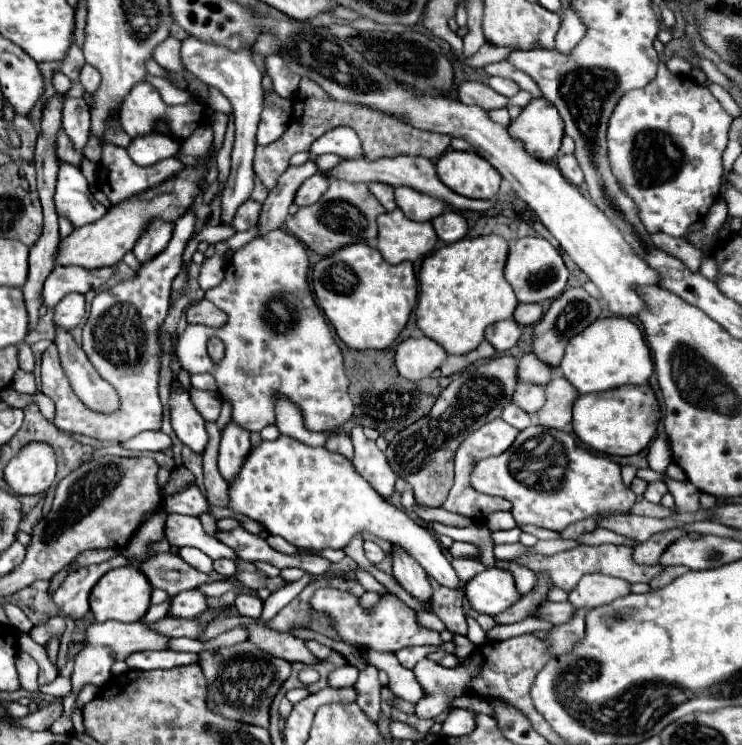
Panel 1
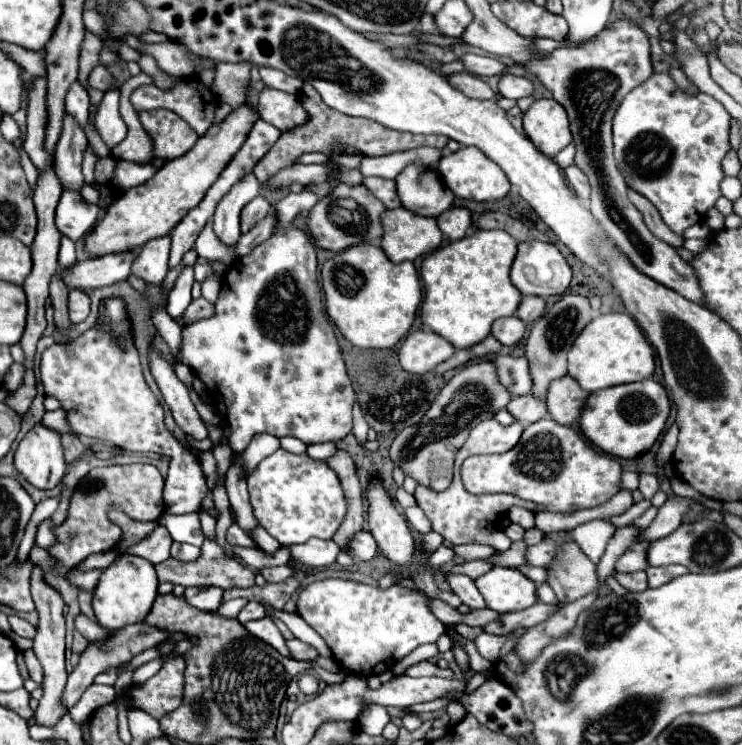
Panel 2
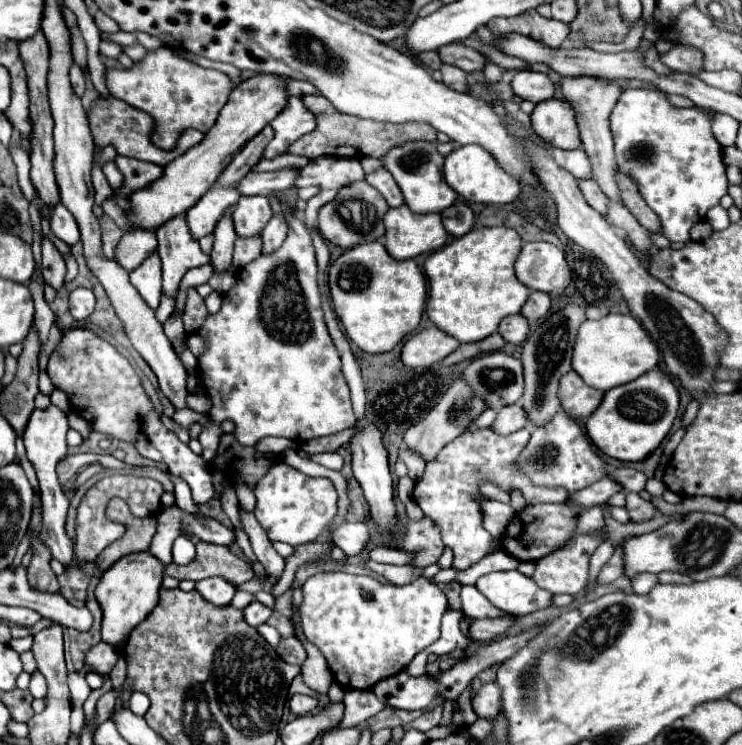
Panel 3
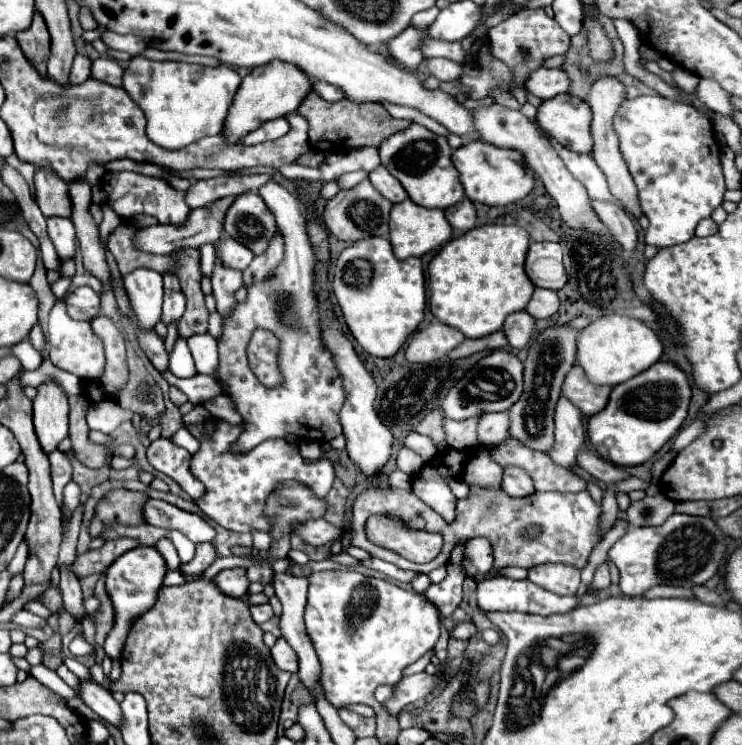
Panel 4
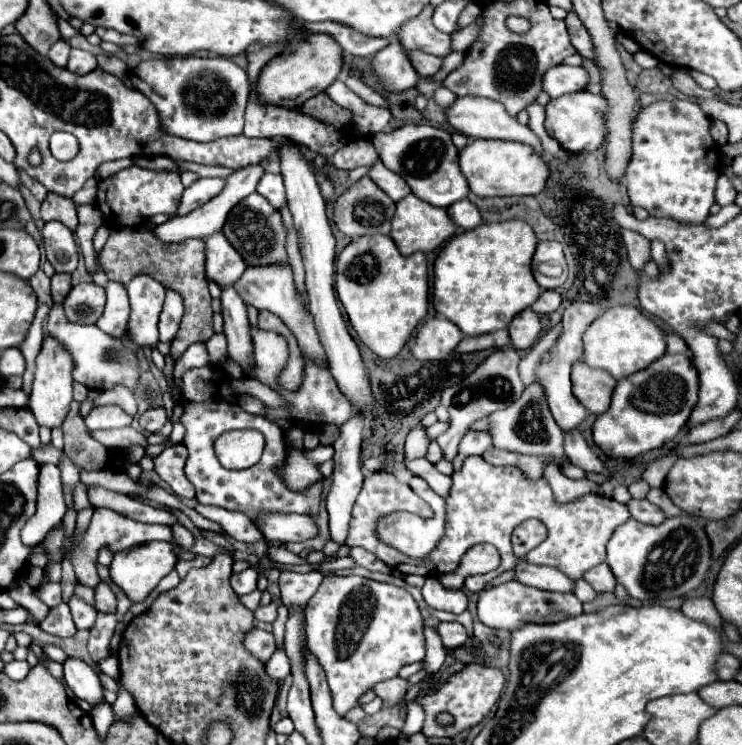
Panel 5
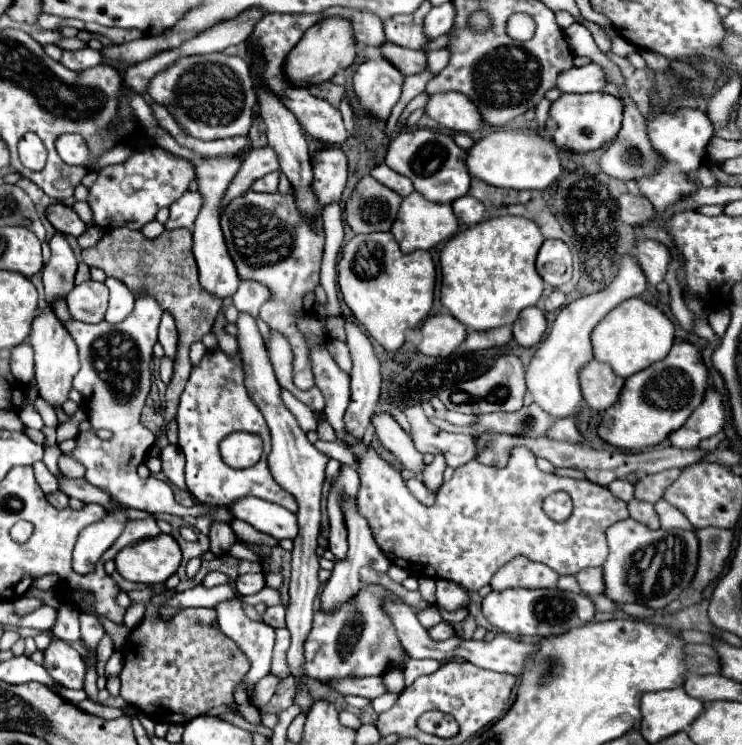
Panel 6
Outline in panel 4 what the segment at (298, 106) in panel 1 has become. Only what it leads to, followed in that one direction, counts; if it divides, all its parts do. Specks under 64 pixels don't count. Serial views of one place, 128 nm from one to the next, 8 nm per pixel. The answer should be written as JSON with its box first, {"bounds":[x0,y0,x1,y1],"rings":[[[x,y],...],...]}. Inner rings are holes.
{"bounds":[298,92,412,152],"rings":[[[316,92],[308,94],[298,110],[310,124],[310,146],[322,152],[348,152],[364,146],[380,146],[380,142],[392,136],[392,132],[404,130],[412,124],[410,120],[392,118],[380,104],[352,104],[352,100],[326,102],[316,96]]]}

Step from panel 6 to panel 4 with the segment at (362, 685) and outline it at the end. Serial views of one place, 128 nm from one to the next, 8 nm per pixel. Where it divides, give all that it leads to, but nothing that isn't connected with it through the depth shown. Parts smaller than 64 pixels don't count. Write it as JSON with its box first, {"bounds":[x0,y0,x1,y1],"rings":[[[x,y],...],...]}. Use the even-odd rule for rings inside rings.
{"bounds":[382,672,440,716],"rings":[[[426,672],[402,676],[402,680],[396,682],[396,686],[394,686],[392,696],[382,706],[388,710],[390,716],[398,716],[404,706],[408,706],[420,698],[426,698],[434,690],[438,680],[440,678],[436,678],[434,674],[426,674]]]}

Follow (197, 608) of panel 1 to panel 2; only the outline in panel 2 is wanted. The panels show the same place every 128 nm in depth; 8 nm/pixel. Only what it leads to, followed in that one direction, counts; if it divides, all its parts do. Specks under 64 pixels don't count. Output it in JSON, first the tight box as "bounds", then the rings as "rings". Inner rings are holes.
{"bounds":[184,588,222,610],"rings":[[[186,588],[184,598],[200,610],[218,610],[222,604],[222,588]]]}

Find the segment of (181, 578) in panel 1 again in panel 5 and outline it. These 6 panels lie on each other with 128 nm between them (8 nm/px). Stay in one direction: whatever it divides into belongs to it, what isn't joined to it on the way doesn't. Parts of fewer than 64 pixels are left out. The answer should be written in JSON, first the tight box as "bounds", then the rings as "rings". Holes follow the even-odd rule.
{"bounds":[172,524,194,547],"rings":[[[172,524],[172,534],[180,547],[190,547],[194,544],[193,535],[182,524]]]}

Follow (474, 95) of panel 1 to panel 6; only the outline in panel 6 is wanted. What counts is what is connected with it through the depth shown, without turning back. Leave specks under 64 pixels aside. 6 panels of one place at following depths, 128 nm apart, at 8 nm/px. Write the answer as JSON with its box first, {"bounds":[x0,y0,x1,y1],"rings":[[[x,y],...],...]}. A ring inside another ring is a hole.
{"bounds":[378,42,426,76],"rings":[[[384,42],[378,50],[380,50],[382,58],[386,58],[392,66],[396,66],[406,76],[426,70],[426,54],[420,50],[408,50],[408,48],[396,46],[392,42]]]}

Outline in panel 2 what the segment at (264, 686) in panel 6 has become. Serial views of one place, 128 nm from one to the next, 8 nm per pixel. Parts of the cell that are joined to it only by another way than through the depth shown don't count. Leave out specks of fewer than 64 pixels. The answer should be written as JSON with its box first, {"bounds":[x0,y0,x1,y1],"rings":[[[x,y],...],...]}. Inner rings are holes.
{"bounds":[286,638,318,660],"rings":[[[298,638],[286,640],[286,646],[288,646],[288,650],[290,650],[290,656],[296,658],[296,660],[314,660],[314,658],[318,656],[318,652],[316,652],[312,646],[300,642]]]}

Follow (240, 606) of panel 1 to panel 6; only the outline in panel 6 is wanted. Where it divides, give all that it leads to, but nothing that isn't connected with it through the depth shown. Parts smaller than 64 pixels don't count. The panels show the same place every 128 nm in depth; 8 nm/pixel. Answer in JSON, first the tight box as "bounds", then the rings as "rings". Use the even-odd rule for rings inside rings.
{"bounds":[262,606,286,628],"rings":[[[270,606],[270,608],[266,610],[266,614],[262,616],[262,620],[264,620],[266,624],[270,624],[272,628],[284,628],[284,626],[286,626],[284,614],[286,614],[286,608],[284,608],[284,606]]]}

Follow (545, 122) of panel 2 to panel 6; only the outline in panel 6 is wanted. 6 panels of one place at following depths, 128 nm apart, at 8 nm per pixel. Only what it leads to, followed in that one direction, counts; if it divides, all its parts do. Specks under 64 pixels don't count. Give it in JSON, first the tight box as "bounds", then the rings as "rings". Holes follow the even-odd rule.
{"bounds":[546,92,624,152],"rings":[[[606,92],[594,94],[562,94],[552,102],[550,116],[546,120],[546,136],[556,142],[560,150],[590,152],[598,150],[616,138],[624,114],[624,102],[618,96]]]}

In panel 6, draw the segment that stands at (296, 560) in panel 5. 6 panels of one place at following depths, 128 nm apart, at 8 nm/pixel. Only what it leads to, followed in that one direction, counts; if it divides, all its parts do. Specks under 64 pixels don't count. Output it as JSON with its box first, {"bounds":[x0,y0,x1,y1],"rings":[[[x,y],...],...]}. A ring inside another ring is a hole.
{"bounds":[64,296,210,574],"rings":[[[138,296],[132,314],[128,314],[126,320],[120,324],[86,324],[86,322],[64,322],[68,332],[74,336],[80,352],[80,372],[74,378],[74,388],[84,398],[86,416],[90,422],[90,430],[80,432],[76,436],[76,450],[72,452],[72,458],[76,458],[80,464],[84,464],[86,474],[84,478],[104,490],[112,502],[118,506],[114,510],[106,510],[104,516],[96,522],[84,528],[76,542],[76,572],[88,574],[100,560],[100,556],[116,542],[120,532],[124,530],[124,524],[128,522],[126,510],[142,510],[150,516],[156,516],[160,512],[164,514],[176,514],[182,518],[188,516],[210,516],[210,510],[206,506],[190,506],[184,508],[176,504],[172,488],[168,482],[159,480],[153,475],[148,478],[140,478],[136,468],[144,462],[148,450],[154,444],[154,434],[140,424],[140,414],[146,402],[146,396],[150,392],[150,362],[152,362],[152,348],[158,342],[158,324],[162,318],[162,308],[156,304],[150,296]],[[106,428],[114,432],[110,440],[100,440],[94,432]]]}

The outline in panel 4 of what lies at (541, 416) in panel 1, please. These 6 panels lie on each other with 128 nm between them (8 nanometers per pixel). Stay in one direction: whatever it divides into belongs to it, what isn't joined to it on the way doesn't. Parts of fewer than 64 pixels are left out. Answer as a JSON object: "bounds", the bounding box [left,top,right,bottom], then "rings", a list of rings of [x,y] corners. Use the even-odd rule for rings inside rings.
{"bounds":[562,364,612,416],"rings":[[[578,364],[572,366],[562,386],[562,394],[586,416],[598,414],[606,406],[610,390],[612,386],[594,386]]]}

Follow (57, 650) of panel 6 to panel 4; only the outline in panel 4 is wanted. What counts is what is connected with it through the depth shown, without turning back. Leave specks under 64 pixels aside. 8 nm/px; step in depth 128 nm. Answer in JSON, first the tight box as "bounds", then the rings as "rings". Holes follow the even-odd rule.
{"bounds":[78,680,122,726],"rings":[[[80,680],[80,692],[78,696],[82,702],[92,708],[104,722],[112,726],[120,726],[122,722],[122,710],[118,702],[112,698],[110,690],[100,686],[96,680]]]}

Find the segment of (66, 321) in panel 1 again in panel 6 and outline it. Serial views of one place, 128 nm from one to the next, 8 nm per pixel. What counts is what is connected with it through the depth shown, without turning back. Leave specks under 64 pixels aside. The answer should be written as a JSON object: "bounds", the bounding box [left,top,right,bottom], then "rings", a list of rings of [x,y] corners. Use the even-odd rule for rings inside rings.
{"bounds":[66,282,108,322],"rings":[[[82,282],[66,298],[70,314],[80,322],[102,322],[108,306],[108,288],[102,282]]]}

